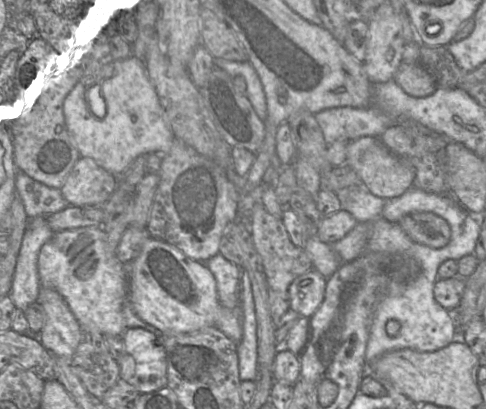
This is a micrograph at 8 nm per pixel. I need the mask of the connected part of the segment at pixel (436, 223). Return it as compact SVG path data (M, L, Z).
M416 212L403 216L398 224L413 241L432 248L448 244L451 236L446 220L430 212Z

